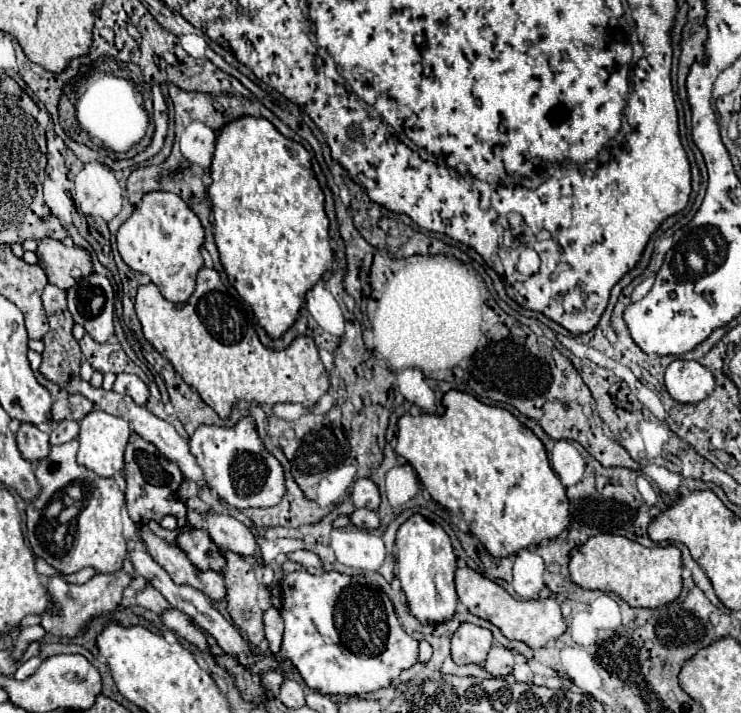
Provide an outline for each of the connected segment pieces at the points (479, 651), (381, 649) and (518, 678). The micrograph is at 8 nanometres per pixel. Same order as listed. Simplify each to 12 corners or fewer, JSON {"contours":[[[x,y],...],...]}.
{"contours":[[[462,623],[450,641],[456,665],[480,665],[492,633]],[[294,571],[284,637],[310,689],[366,695],[418,663],[362,575]],[[522,655],[516,657],[512,679],[530,683],[532,669]]]}

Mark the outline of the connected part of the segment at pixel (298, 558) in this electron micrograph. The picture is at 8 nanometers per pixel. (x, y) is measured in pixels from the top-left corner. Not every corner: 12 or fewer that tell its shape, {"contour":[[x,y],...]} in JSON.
{"contour":[[312,551],[290,553],[290,561],[324,571],[320,557]]}

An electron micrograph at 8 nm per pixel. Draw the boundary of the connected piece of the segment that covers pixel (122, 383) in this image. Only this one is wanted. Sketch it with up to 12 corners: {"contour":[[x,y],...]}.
{"contour":[[116,375],[112,389],[130,395],[138,405],[148,399],[148,387],[136,375]]}

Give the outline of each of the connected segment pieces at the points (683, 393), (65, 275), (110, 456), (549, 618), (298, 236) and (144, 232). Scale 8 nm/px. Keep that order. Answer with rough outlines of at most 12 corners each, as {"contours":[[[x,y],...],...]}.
{"contours":[[[676,359],[666,389],[678,403],[712,395],[714,377],[698,361]],[[44,237],[38,243],[38,265],[48,281],[70,289],[78,267],[92,273],[90,253],[76,245]],[[106,411],[80,421],[78,463],[100,477],[124,469],[128,421]],[[474,569],[458,599],[530,649],[564,633],[556,599],[520,601]],[[264,117],[216,135],[230,283],[278,339],[334,257],[310,153]],[[168,191],[120,225],[124,263],[168,301],[192,295],[204,229]]]}

